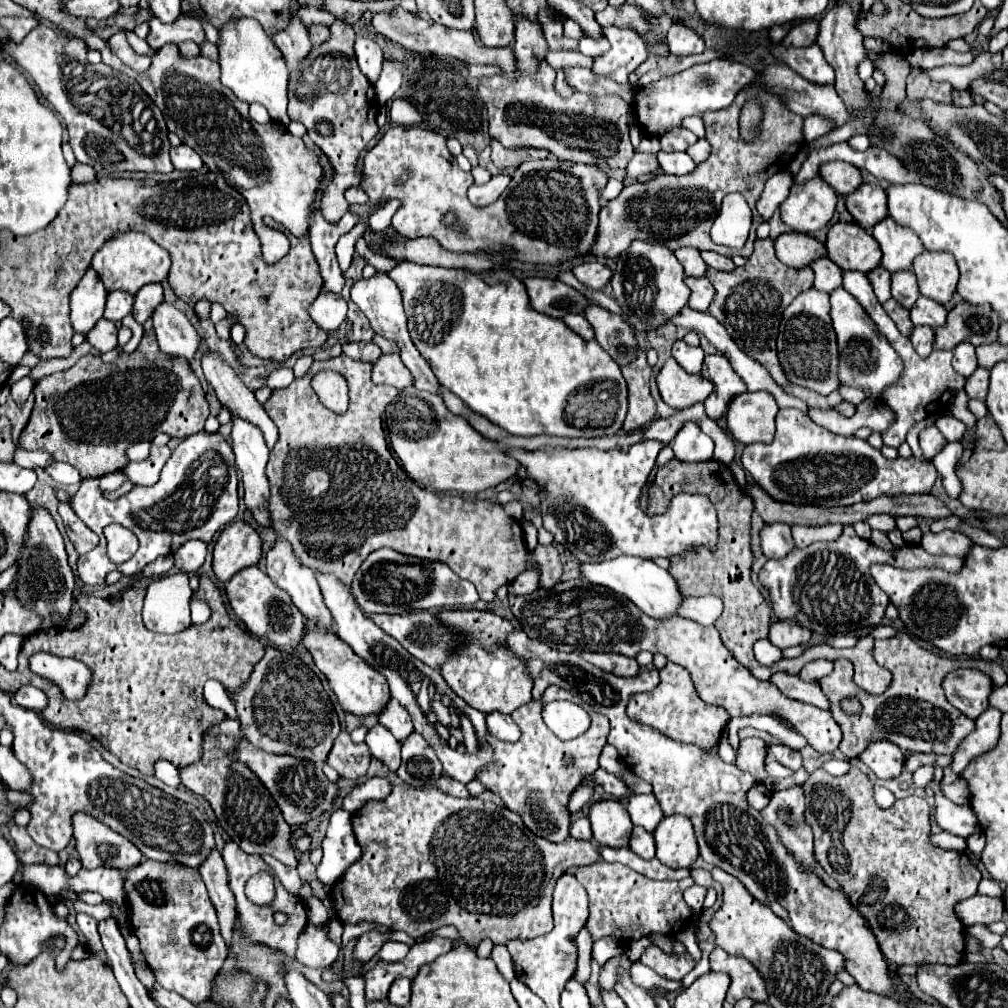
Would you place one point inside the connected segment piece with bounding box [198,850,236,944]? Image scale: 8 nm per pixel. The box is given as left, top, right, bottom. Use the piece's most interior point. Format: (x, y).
(213, 870)

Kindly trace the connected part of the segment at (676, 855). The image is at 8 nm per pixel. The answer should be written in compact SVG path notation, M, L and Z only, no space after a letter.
M666 816L654 830L656 858L668 868L690 868L698 858L694 830L686 816Z

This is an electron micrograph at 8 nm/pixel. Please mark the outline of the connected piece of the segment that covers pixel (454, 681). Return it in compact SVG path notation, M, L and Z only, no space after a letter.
M444 610L438 616L448 624L458 626L458 630L462 628L462 632L468 636L468 644L440 668L440 674L460 698L484 714L492 710L510 714L532 700L532 680L524 670L524 662L504 646L506 634L512 630L508 620L484 610Z

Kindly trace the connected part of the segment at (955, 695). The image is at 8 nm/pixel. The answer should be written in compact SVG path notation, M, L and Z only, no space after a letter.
M958 668L946 674L942 688L952 706L968 718L978 718L988 708L988 696L994 690L994 684L982 670Z

